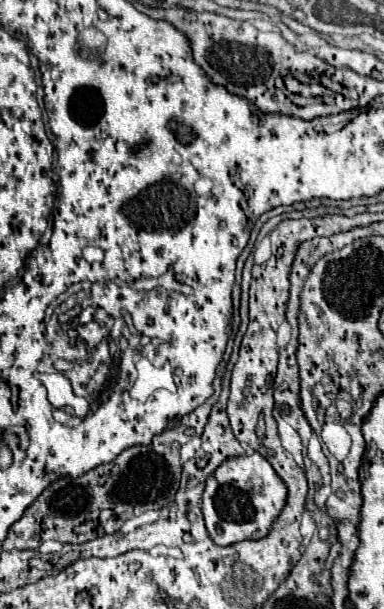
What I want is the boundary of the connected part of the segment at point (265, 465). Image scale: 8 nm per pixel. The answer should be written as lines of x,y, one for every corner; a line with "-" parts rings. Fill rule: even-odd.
261,453
227,459
209,479
203,493
203,517
211,539
217,545
233,545
245,539
263,539
273,525
273,519
285,507
287,487
275,473
271,463

